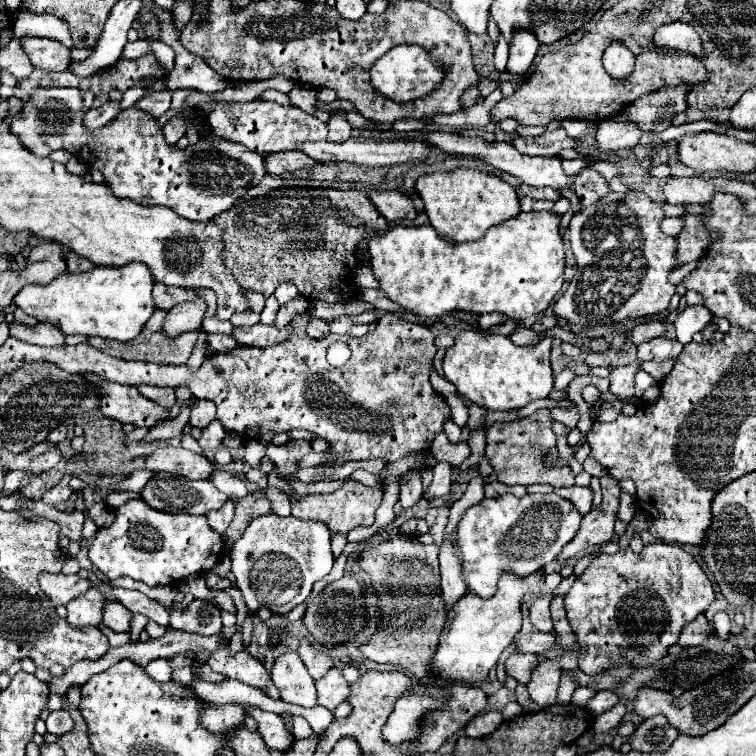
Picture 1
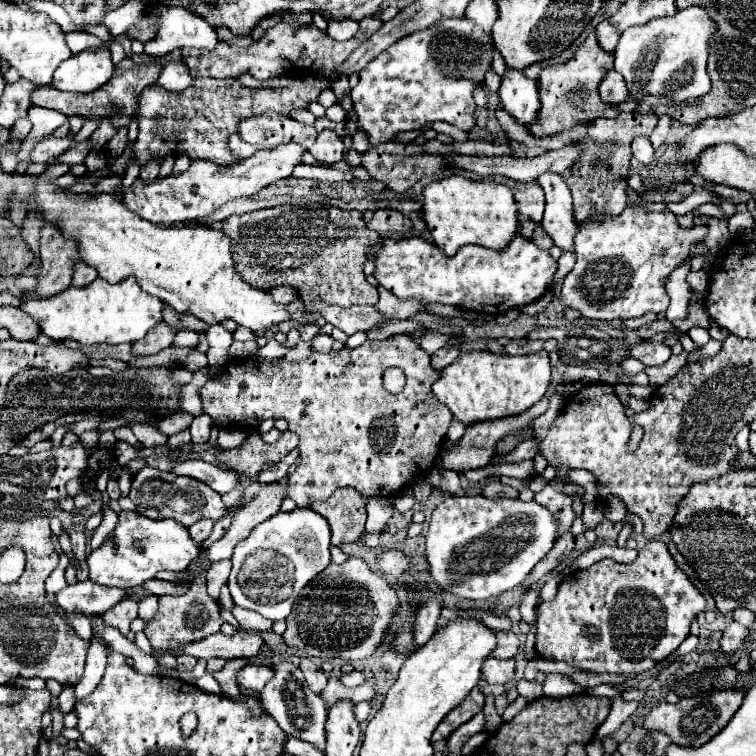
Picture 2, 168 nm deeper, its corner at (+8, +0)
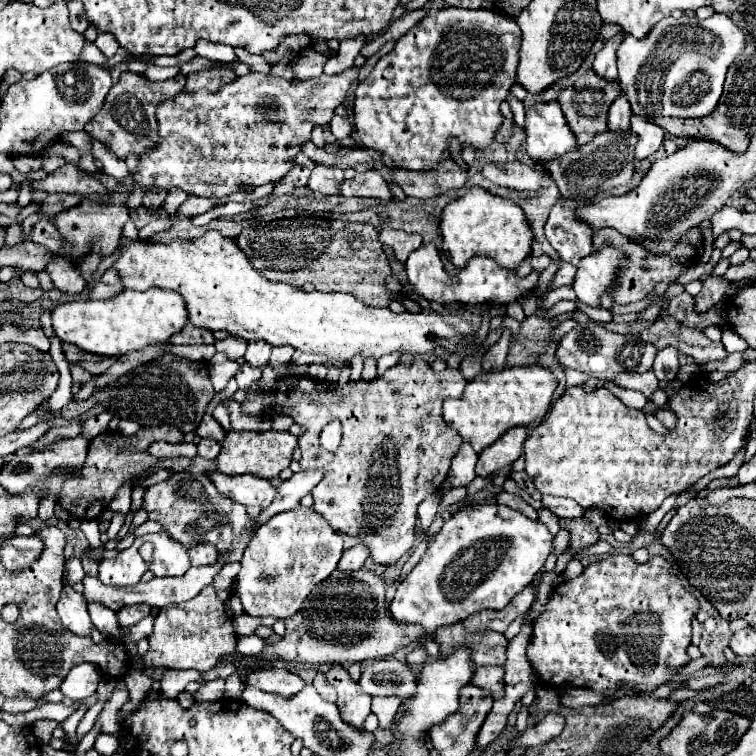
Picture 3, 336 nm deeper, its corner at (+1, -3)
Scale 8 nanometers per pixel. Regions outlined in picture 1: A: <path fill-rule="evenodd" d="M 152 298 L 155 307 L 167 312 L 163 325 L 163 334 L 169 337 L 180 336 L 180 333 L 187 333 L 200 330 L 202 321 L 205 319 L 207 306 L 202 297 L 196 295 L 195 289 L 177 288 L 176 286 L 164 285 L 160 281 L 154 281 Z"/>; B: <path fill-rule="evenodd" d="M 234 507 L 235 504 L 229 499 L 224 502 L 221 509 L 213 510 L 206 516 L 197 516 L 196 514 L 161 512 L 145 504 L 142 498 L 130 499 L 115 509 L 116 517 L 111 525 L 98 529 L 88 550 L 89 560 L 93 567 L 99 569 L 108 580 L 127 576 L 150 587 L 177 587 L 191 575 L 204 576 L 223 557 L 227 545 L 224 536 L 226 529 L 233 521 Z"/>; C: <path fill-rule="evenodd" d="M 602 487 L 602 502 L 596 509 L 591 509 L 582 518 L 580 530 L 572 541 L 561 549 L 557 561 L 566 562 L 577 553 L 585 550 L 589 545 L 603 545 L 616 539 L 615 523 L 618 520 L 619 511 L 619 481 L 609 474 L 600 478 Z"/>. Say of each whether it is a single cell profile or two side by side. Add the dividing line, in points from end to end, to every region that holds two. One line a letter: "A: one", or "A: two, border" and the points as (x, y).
A: two, border (197, 296), (192, 300), (179, 302), (166, 311)
B: two, border (206, 516), (208, 525), (223, 537)
C: one

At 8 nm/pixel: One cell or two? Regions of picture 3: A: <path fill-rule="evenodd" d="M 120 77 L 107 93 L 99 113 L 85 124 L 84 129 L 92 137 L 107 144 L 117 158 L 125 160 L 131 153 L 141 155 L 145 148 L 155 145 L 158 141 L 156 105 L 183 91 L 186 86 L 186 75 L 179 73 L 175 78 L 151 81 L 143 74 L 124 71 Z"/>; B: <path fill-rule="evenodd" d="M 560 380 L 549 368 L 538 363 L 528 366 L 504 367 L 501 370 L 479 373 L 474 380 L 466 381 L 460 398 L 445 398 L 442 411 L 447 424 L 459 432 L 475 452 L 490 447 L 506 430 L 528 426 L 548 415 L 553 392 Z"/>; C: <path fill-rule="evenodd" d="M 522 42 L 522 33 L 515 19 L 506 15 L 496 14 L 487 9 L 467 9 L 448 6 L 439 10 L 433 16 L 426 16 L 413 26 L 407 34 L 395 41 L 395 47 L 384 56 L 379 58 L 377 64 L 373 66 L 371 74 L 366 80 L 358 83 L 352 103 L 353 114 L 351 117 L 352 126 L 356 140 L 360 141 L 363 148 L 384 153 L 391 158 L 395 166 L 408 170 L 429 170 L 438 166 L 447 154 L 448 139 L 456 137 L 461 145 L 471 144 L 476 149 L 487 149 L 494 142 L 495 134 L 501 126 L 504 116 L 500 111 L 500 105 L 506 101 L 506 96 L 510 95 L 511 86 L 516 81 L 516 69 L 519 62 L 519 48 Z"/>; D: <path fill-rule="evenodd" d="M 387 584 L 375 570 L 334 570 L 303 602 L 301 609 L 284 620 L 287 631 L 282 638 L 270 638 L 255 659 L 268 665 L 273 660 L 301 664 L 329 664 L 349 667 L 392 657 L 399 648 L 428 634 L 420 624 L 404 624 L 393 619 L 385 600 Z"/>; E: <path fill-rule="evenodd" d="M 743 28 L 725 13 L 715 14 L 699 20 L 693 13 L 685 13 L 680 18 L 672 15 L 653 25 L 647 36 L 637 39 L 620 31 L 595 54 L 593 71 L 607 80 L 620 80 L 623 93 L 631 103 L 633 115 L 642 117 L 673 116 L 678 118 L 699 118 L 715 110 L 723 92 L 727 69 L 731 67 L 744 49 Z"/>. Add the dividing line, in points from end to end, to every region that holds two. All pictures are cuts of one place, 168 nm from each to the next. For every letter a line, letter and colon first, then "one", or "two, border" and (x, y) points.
A: one
B: one
C: one
D: one
E: two, border (628, 35), (620, 42), (616, 49), (618, 78)

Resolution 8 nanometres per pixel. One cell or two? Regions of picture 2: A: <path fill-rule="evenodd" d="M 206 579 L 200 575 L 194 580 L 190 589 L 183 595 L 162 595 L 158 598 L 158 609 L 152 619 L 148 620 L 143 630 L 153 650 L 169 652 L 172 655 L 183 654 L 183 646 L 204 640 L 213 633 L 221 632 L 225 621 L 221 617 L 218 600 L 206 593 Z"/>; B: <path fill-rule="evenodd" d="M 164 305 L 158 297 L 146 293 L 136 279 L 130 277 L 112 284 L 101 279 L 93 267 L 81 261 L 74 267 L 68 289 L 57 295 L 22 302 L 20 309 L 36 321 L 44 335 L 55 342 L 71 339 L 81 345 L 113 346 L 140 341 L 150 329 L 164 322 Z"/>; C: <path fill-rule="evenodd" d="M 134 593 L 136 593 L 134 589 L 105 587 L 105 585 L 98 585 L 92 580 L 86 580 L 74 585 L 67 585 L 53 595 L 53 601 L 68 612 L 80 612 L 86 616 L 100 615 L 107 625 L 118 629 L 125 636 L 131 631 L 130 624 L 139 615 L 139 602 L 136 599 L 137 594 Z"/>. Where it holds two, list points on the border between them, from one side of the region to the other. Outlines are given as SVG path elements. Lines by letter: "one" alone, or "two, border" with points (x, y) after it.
A: one
B: two, border (99, 276), (85, 286), (71, 286)
C: two, border (135, 597), (127, 597), (116, 602), (100, 615)

